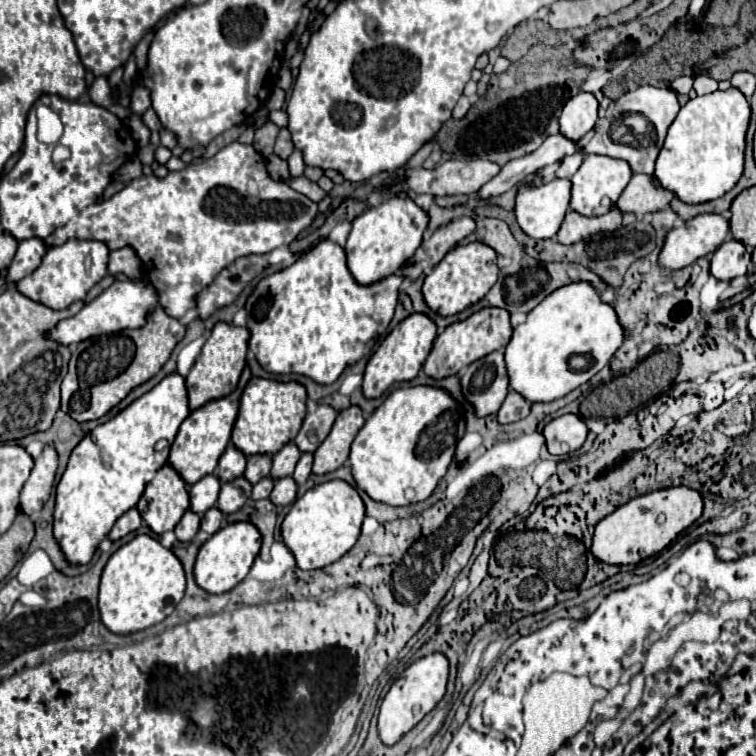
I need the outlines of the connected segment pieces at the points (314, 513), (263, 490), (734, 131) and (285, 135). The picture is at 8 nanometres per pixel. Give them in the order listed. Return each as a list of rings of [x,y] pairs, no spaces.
[[[330,480],[310,488],[300,496],[282,522],[282,538],[292,550],[298,568],[316,570],[336,562],[358,540],[366,506],[354,486],[346,480]]]
[[[266,476],[266,478],[262,478],[258,484],[254,484],[254,488],[252,488],[252,498],[254,498],[254,500],[268,498],[270,492],[272,492],[272,488],[274,488],[274,478]]]
[[[736,88],[716,90],[688,100],[668,130],[656,160],[654,178],[688,204],[702,204],[724,196],[742,176],[748,124],[750,102]]]
[[[280,128],[278,138],[276,138],[274,152],[276,152],[280,158],[286,160],[286,158],[292,154],[292,150],[294,150],[294,144],[292,144],[292,140],[290,140],[290,132],[288,132],[286,128]]]

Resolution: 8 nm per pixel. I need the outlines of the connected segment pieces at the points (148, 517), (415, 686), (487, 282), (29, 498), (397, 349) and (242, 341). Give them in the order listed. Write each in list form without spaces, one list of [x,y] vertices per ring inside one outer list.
[[[164,464],[146,486],[136,508],[152,532],[164,534],[166,530],[174,530],[184,512],[190,508],[186,482],[170,464]]]
[[[440,652],[428,654],[410,664],[390,686],[378,714],[378,732],[386,746],[396,744],[406,732],[410,732],[444,696],[448,682],[448,658]]]
[[[470,242],[464,246],[452,248],[440,264],[426,276],[422,292],[426,304],[440,316],[458,314],[464,308],[476,304],[480,298],[486,296],[486,292],[494,286],[498,278],[498,266],[496,266],[496,250],[486,246],[484,242]]]
[[[50,446],[36,460],[30,478],[26,480],[26,484],[24,484],[22,492],[20,492],[20,510],[24,514],[32,516],[32,514],[42,510],[44,502],[50,498],[56,468],[58,468],[58,456],[56,456],[56,450]]]
[[[410,314],[408,318],[404,318],[396,328],[392,328],[392,332],[382,340],[378,350],[368,360],[366,372],[364,372],[364,384],[362,384],[364,396],[378,398],[394,382],[412,380],[422,368],[426,356],[430,354],[434,338],[436,338],[436,324],[426,314]]]
[[[218,322],[212,328],[210,338],[206,340],[206,344],[202,346],[202,352],[198,356],[198,360],[194,362],[190,374],[186,376],[186,386],[188,386],[188,400],[190,400],[190,410],[196,410],[198,406],[228,396],[236,384],[238,378],[242,374],[242,368],[246,364],[246,350],[248,350],[248,338],[250,338],[250,330],[244,326],[234,326],[234,324],[226,324],[226,322]]]

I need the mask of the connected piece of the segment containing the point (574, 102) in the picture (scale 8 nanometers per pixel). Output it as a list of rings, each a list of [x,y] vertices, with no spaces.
[[[578,92],[572,96],[560,116],[560,130],[570,140],[580,140],[586,132],[590,132],[598,120],[598,100],[590,92]]]

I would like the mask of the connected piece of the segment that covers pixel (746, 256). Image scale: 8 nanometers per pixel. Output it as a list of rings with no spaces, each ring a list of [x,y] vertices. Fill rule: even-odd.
[[[740,240],[724,242],[710,260],[710,274],[718,280],[732,280],[736,276],[746,274],[752,264],[750,250]]]

